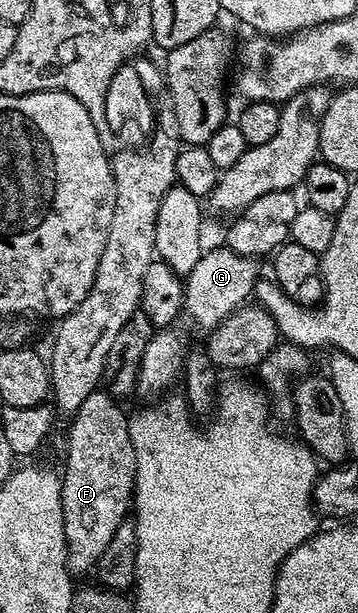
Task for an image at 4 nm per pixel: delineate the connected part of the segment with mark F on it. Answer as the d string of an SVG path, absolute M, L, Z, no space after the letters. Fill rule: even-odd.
M98 389L91 393L91 397L87 397L87 401L83 401L83 405L79 405L79 409L72 412L71 419L73 424L69 427L69 452L65 455L65 471L61 475L61 500L63 501L63 533L65 534L65 548L67 549L67 557L69 558L69 570L74 576L80 577L94 570L99 561L99 557L103 553L103 549L107 549L107 545L111 541L111 537L115 534L115 529L119 529L119 525L126 522L127 516L131 511L131 500L133 498L133 484L137 481L137 470L135 469L135 449L131 445L131 433L129 432L129 415L120 407L122 405L116 398L111 396L105 389Z

